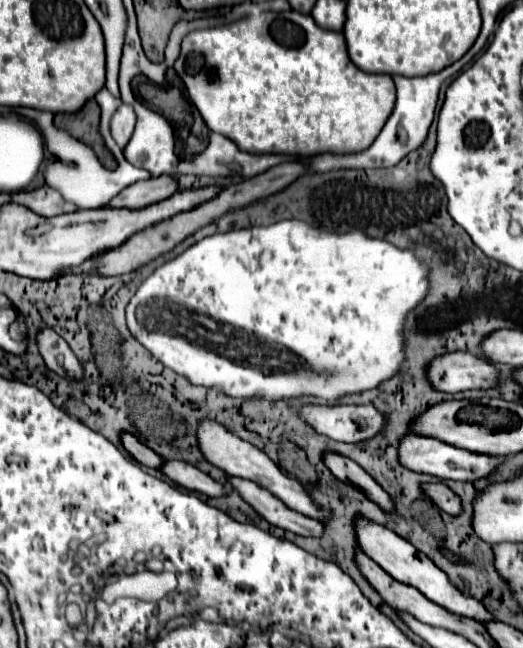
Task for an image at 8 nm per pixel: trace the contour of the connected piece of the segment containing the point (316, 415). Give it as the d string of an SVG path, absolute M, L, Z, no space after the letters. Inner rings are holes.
M302 406L302 418L320 434L338 442L364 442L388 426L388 418L374 406Z

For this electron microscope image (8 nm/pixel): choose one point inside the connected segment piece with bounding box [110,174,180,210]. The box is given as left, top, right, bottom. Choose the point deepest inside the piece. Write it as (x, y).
(142, 194)

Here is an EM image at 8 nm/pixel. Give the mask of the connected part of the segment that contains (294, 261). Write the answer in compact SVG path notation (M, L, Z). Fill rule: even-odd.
M290 219L270 224L270 226L252 226L242 230L231 230L224 234L212 234L178 254L176 258L158 266L136 290L130 304L126 306L126 322L132 336L158 360L162 366L174 370L176 374L188 378L194 386L216 388L224 396L230 398L258 398L266 404L276 404L280 400L296 400L300 396L322 398L330 404L336 400L362 394L378 388L388 378L394 378L402 370L402 362L406 360L406 338L404 338L404 322L426 296L430 294L430 266L414 254L410 248L396 248L390 242L380 238L370 238L360 230L350 230L344 234L324 232L320 228L308 226L308 222Z

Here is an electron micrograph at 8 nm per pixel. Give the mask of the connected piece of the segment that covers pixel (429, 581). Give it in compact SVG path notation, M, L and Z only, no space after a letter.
M358 518L356 520L356 532L358 532L358 544L360 544L360 550L370 556L382 570L386 570L394 580L402 582L402 584L408 584L408 586L414 586L416 590L420 590L428 600L436 602L438 606L454 612L454 614L460 614L460 616L466 616L466 618L472 618L480 624L488 624L488 622L494 622L494 616L488 614L488 610L482 606L480 600L476 600L474 596L468 596L464 592L460 592L450 580L448 576L422 552L418 552L408 540L400 538L398 534L394 534L392 530L380 526L380 524L374 524L366 518Z

